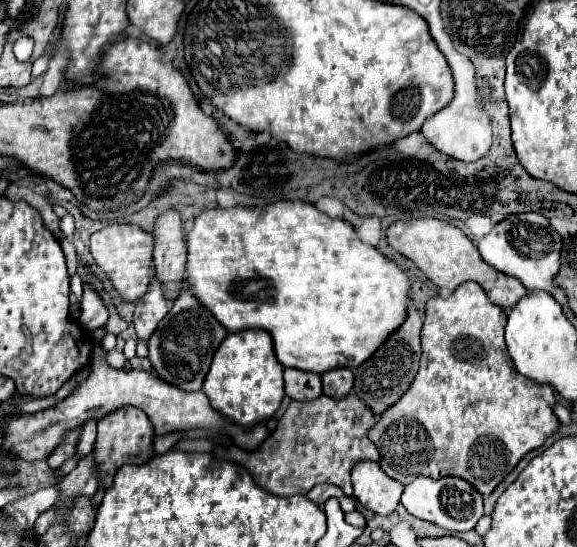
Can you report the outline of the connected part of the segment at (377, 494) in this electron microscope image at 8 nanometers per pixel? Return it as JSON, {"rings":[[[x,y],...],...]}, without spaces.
{"rings":[[[359,460],[351,472],[357,500],[375,514],[391,514],[403,494],[403,484],[389,478],[373,460]]]}

